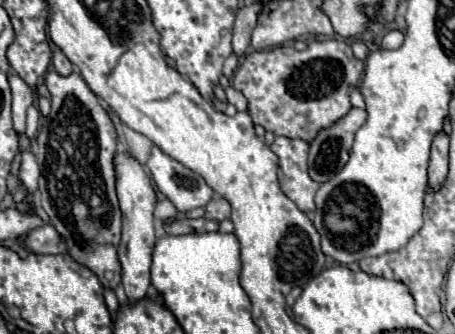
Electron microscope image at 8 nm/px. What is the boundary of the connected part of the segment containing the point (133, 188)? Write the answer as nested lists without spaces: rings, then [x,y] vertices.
[[[130,154],[116,156],[116,174],[118,174],[116,190],[122,208],[122,242],[118,248],[118,260],[122,264],[122,286],[126,290],[128,304],[136,304],[136,300],[144,300],[150,286],[150,262],[156,244],[156,230],[154,230],[156,194],[150,176]]]

